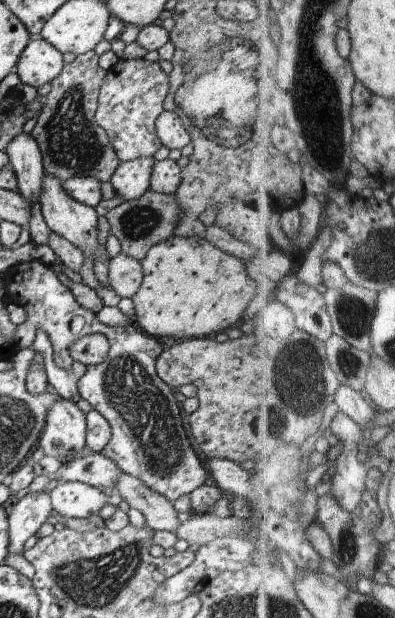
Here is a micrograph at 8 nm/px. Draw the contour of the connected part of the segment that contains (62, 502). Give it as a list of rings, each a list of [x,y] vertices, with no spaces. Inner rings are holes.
[[[79,481],[60,483],[51,491],[50,497],[53,510],[65,518],[87,518],[98,514],[106,503],[118,507],[122,500],[115,490],[112,496],[106,497],[98,487]]]

